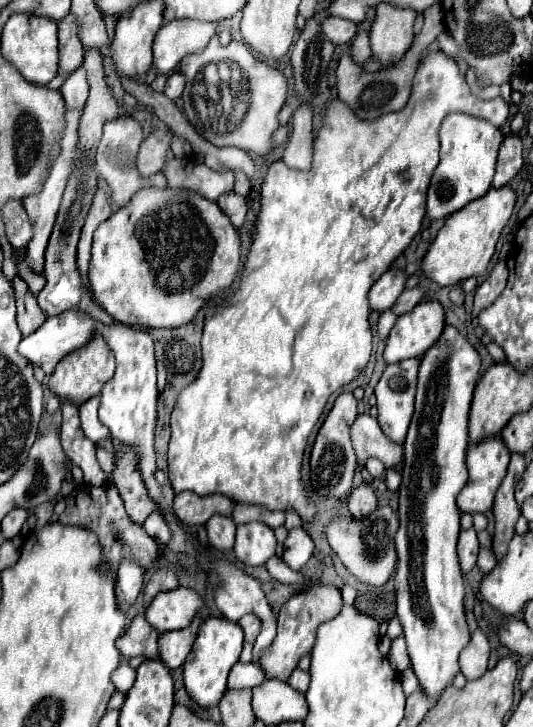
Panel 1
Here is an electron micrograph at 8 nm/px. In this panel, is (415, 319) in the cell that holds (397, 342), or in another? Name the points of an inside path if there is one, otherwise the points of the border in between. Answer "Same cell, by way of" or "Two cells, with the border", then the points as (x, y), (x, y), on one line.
Same cell, by way of (397, 345), (405, 343), (417, 333)

